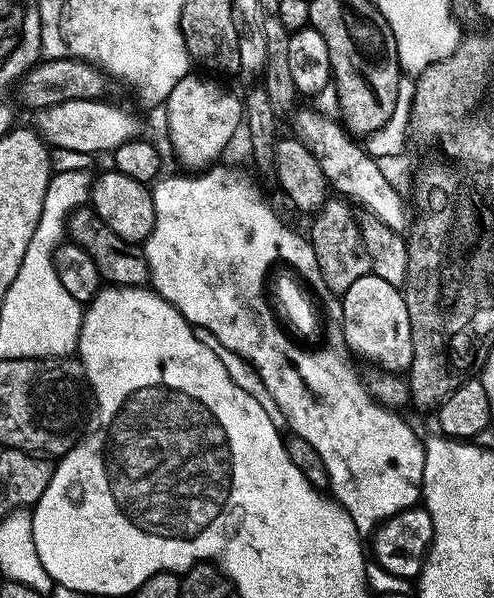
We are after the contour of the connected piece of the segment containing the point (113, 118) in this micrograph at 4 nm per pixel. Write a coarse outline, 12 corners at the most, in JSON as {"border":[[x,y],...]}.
{"border":[[104,100],[62,102],[35,127],[53,149],[111,154],[141,135]]}

